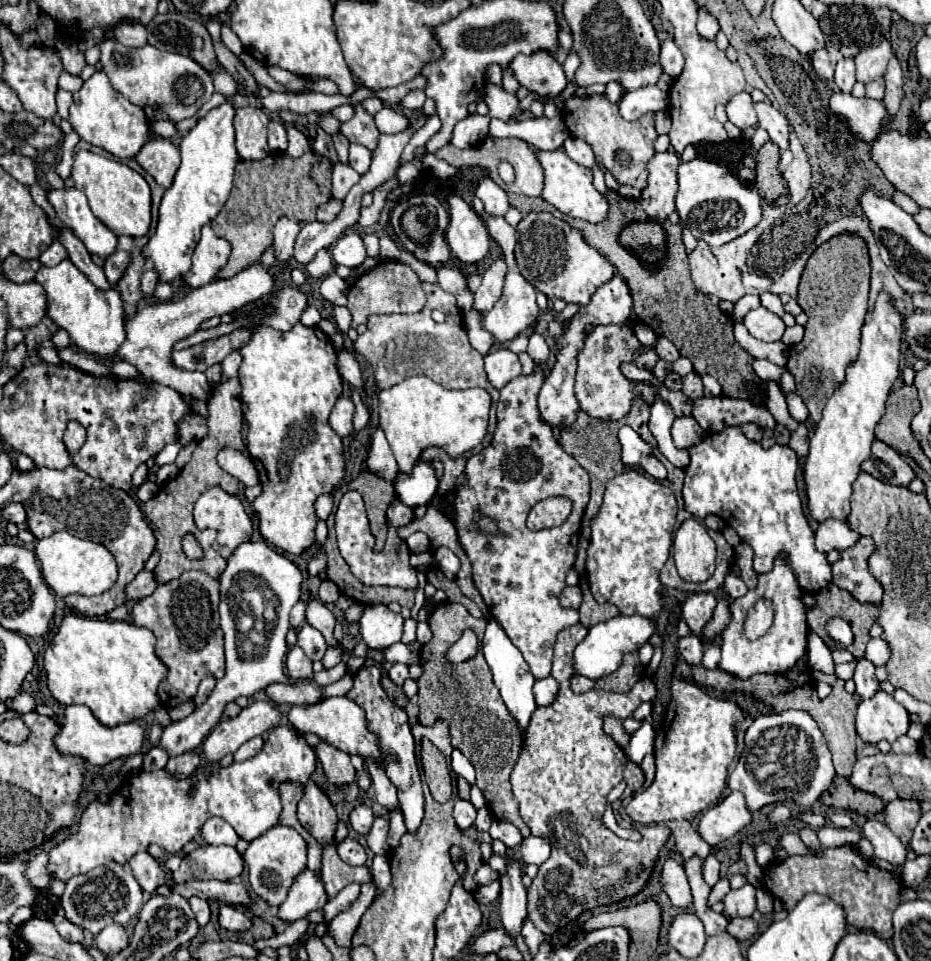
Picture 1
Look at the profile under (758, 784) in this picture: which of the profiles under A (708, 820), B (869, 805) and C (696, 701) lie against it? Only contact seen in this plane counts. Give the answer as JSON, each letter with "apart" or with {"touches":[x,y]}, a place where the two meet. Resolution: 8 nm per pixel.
{"A":{"touches":[743,798]},"B":{"touches":[827,787]},"C":{"touches":[727,776]}}

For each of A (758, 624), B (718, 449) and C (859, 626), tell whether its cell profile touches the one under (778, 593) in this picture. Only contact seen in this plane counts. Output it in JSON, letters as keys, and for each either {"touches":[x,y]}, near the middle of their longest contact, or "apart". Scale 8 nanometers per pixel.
{"A":{"touches":[746,614]},"B":{"touches":[795,575]},"C":{"touches":[805,619]}}

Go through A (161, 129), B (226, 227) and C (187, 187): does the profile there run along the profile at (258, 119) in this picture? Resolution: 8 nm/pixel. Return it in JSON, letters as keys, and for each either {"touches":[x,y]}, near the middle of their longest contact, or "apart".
{"A":"apart","B":{"touches":[254,159]},"C":{"touches":[235,134]}}

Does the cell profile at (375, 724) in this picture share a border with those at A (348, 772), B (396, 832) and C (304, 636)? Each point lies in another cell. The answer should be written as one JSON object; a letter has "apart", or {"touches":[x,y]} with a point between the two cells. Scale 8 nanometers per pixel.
{"A":"apart","B":{"touches":[403,818]},"C":"apart"}

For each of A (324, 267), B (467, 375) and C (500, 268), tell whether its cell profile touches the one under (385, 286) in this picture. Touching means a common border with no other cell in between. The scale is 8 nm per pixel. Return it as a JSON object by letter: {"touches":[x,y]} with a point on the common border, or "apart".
{"A":"apart","B":{"touches":[403,312]},"C":"apart"}

